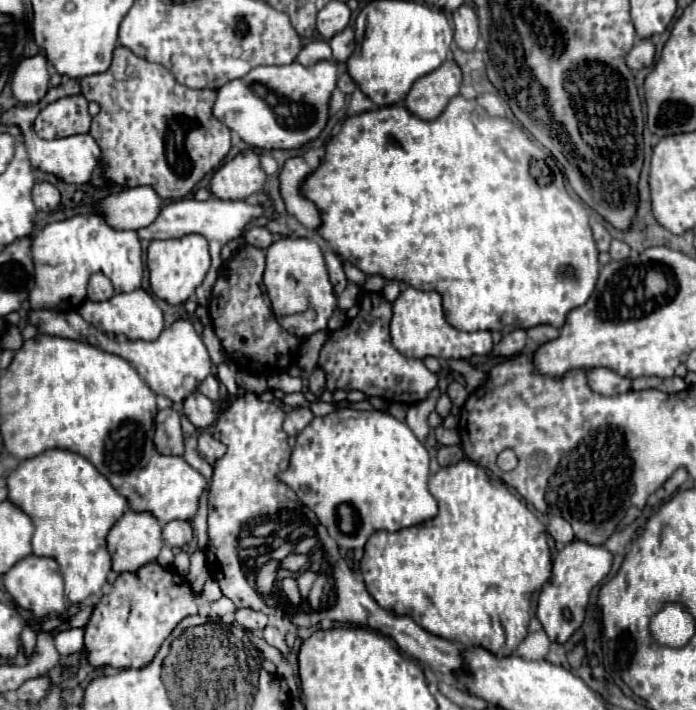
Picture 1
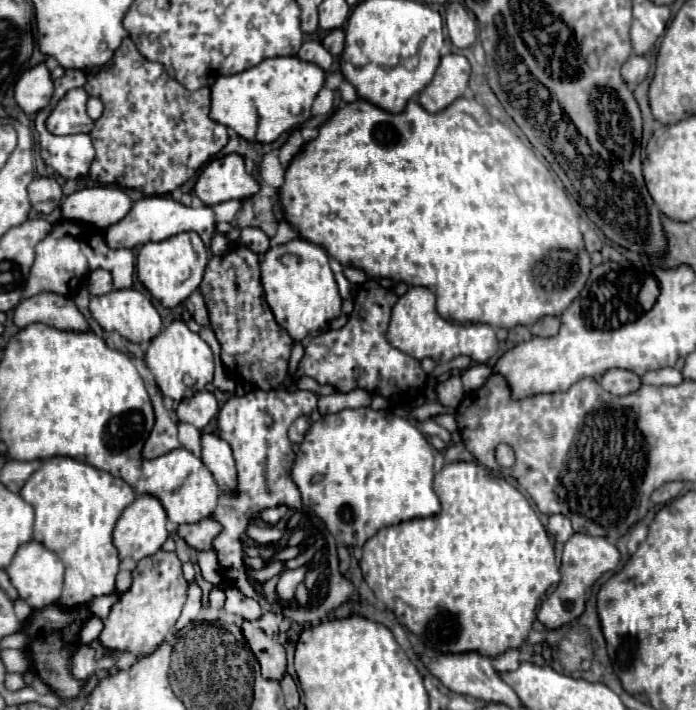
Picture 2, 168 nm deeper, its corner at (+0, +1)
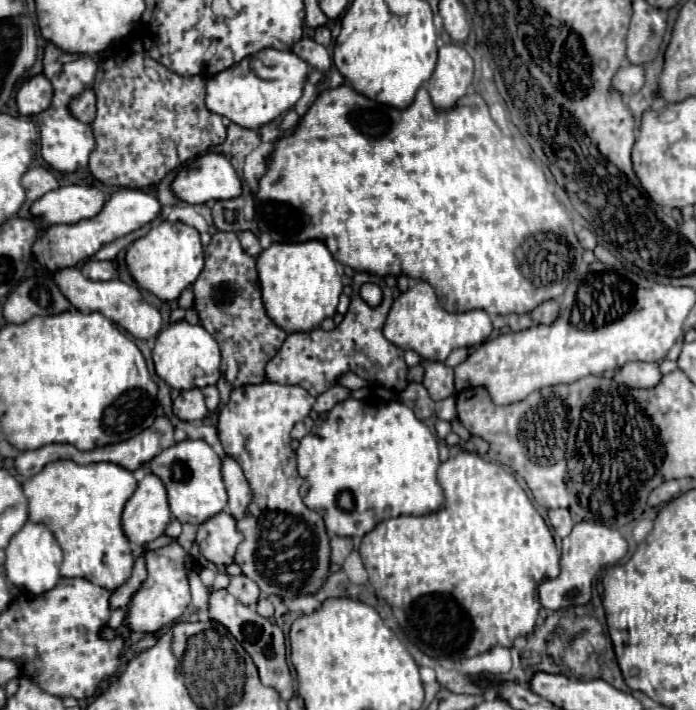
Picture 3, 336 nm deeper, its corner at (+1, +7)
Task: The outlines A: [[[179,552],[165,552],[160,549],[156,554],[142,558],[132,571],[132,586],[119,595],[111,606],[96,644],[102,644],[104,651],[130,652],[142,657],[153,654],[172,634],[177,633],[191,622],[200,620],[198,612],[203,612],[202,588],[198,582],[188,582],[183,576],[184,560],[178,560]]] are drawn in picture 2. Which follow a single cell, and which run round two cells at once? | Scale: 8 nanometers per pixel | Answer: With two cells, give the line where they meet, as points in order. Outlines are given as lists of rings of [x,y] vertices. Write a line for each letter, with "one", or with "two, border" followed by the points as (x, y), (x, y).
A: two, border (188, 582), (186, 599), (174, 624), (174, 633)

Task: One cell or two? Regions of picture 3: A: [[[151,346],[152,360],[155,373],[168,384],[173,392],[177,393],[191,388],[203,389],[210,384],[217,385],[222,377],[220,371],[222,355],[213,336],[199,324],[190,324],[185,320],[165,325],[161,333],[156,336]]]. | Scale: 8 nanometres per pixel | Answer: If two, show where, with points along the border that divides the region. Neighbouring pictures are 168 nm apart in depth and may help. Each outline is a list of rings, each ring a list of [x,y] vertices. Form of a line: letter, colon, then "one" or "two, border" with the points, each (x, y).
A: one

